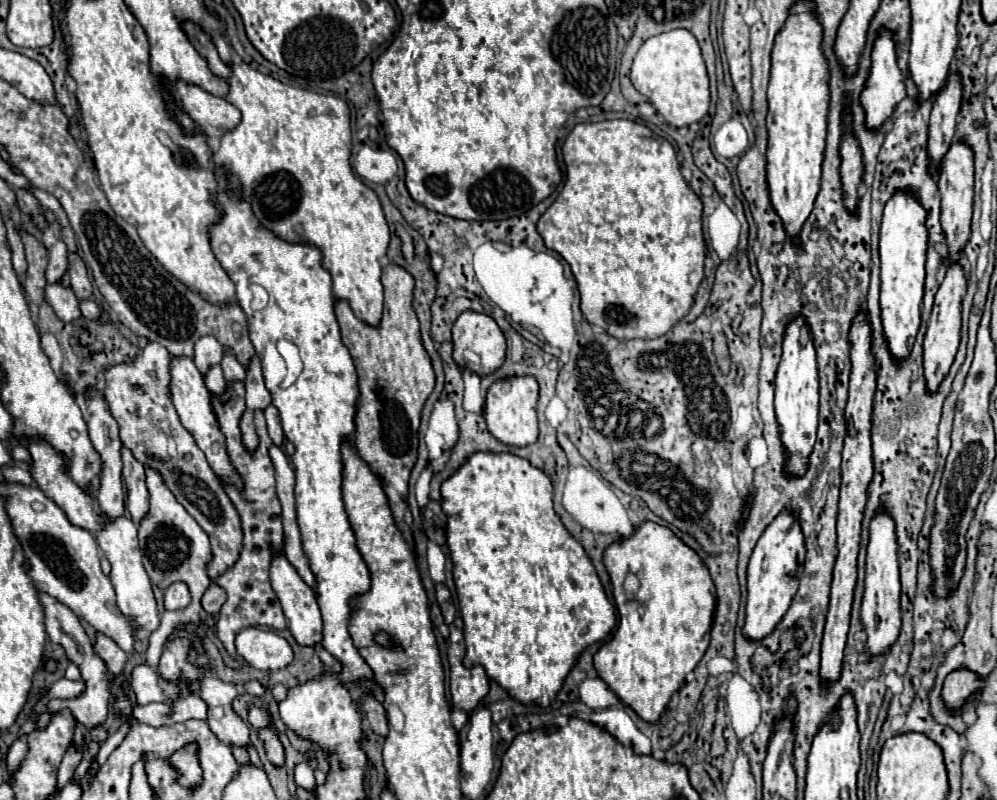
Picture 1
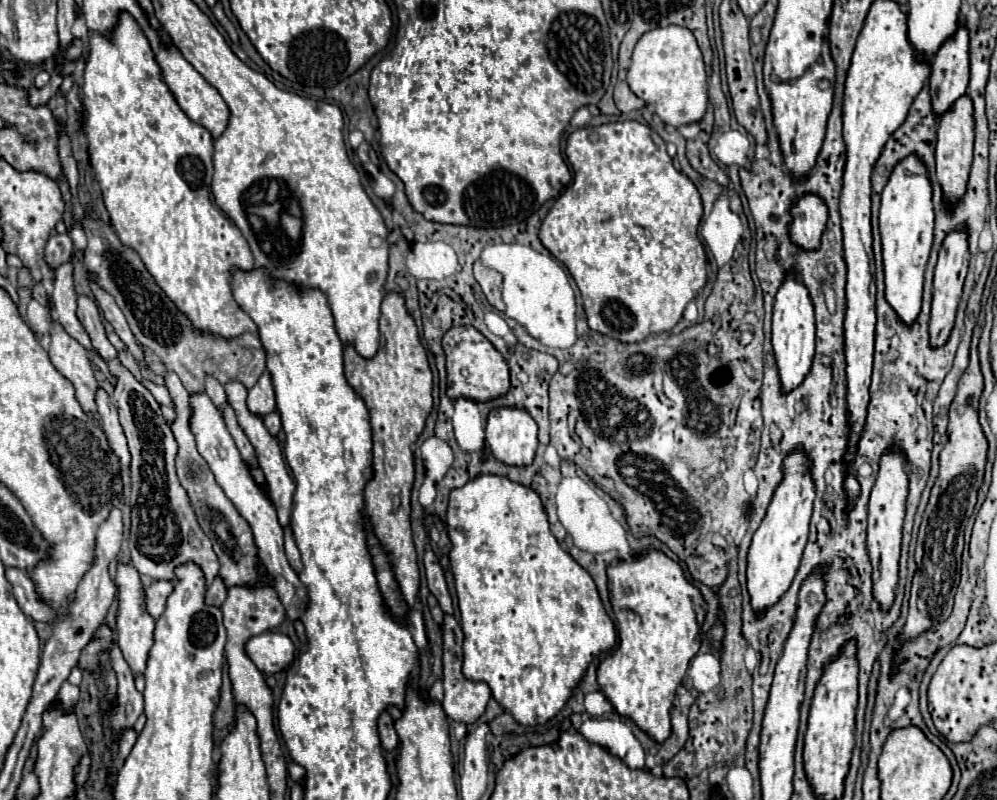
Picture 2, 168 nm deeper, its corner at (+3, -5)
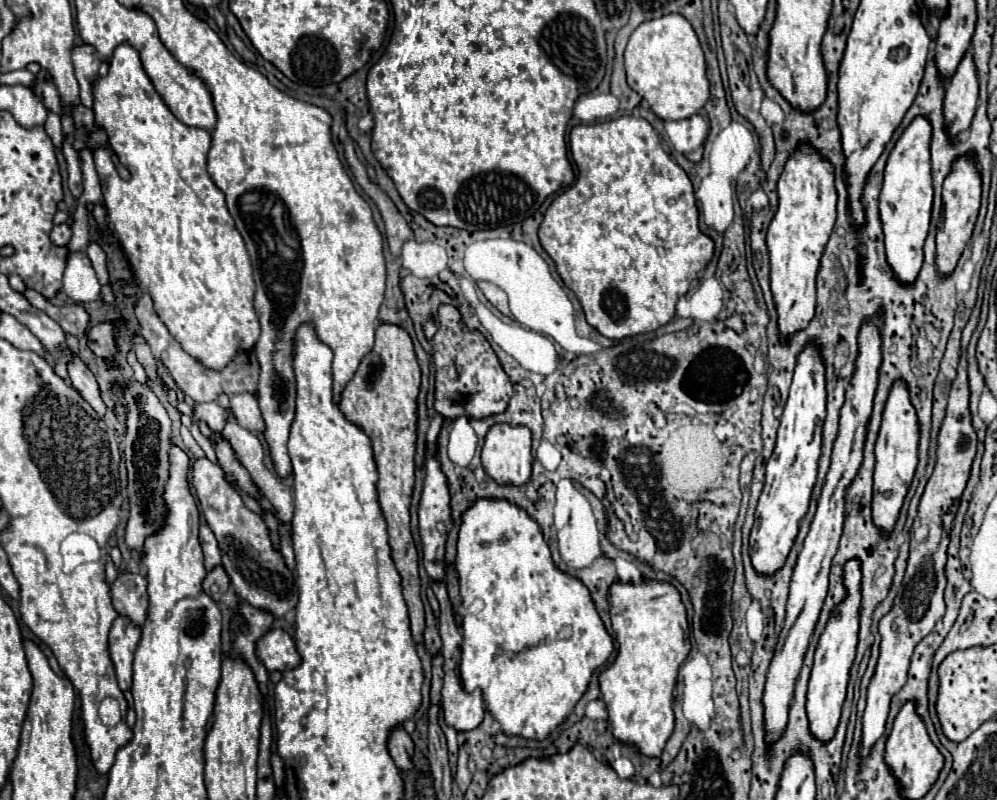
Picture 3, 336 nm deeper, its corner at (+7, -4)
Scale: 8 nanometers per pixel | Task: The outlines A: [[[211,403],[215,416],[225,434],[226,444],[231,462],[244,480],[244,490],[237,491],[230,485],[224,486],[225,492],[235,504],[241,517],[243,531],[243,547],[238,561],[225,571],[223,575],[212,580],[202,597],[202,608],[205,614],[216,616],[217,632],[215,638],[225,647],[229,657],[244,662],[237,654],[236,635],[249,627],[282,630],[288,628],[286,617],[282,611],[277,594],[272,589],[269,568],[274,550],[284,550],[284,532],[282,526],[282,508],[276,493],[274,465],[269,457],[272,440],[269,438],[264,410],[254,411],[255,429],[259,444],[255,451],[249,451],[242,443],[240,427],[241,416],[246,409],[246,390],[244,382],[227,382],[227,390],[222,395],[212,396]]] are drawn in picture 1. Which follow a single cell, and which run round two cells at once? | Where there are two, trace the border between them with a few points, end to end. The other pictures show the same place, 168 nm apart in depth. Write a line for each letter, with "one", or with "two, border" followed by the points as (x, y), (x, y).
A: two, border (212, 582), (216, 582), (226, 592), (226, 598), (220, 606), (217, 616)

